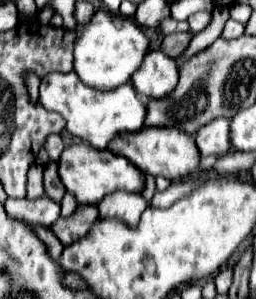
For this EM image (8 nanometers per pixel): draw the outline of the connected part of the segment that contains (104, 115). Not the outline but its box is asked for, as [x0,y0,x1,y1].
[39,72,145,150]

